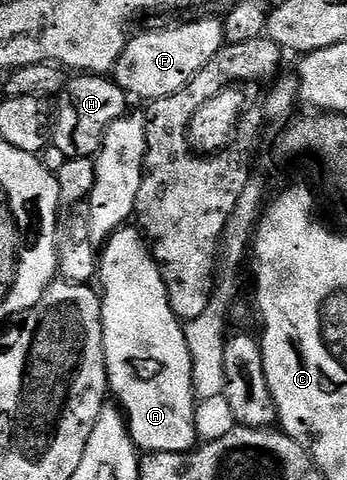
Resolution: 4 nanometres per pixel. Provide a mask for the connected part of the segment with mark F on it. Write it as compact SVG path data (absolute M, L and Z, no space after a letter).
M199 20L196 24L187 24L184 28L171 28L168 32L147 32L144 36L132 35L127 41L121 58L114 66L113 79L127 92L128 97L144 102L164 100L183 91L199 71L223 49L223 20Z

